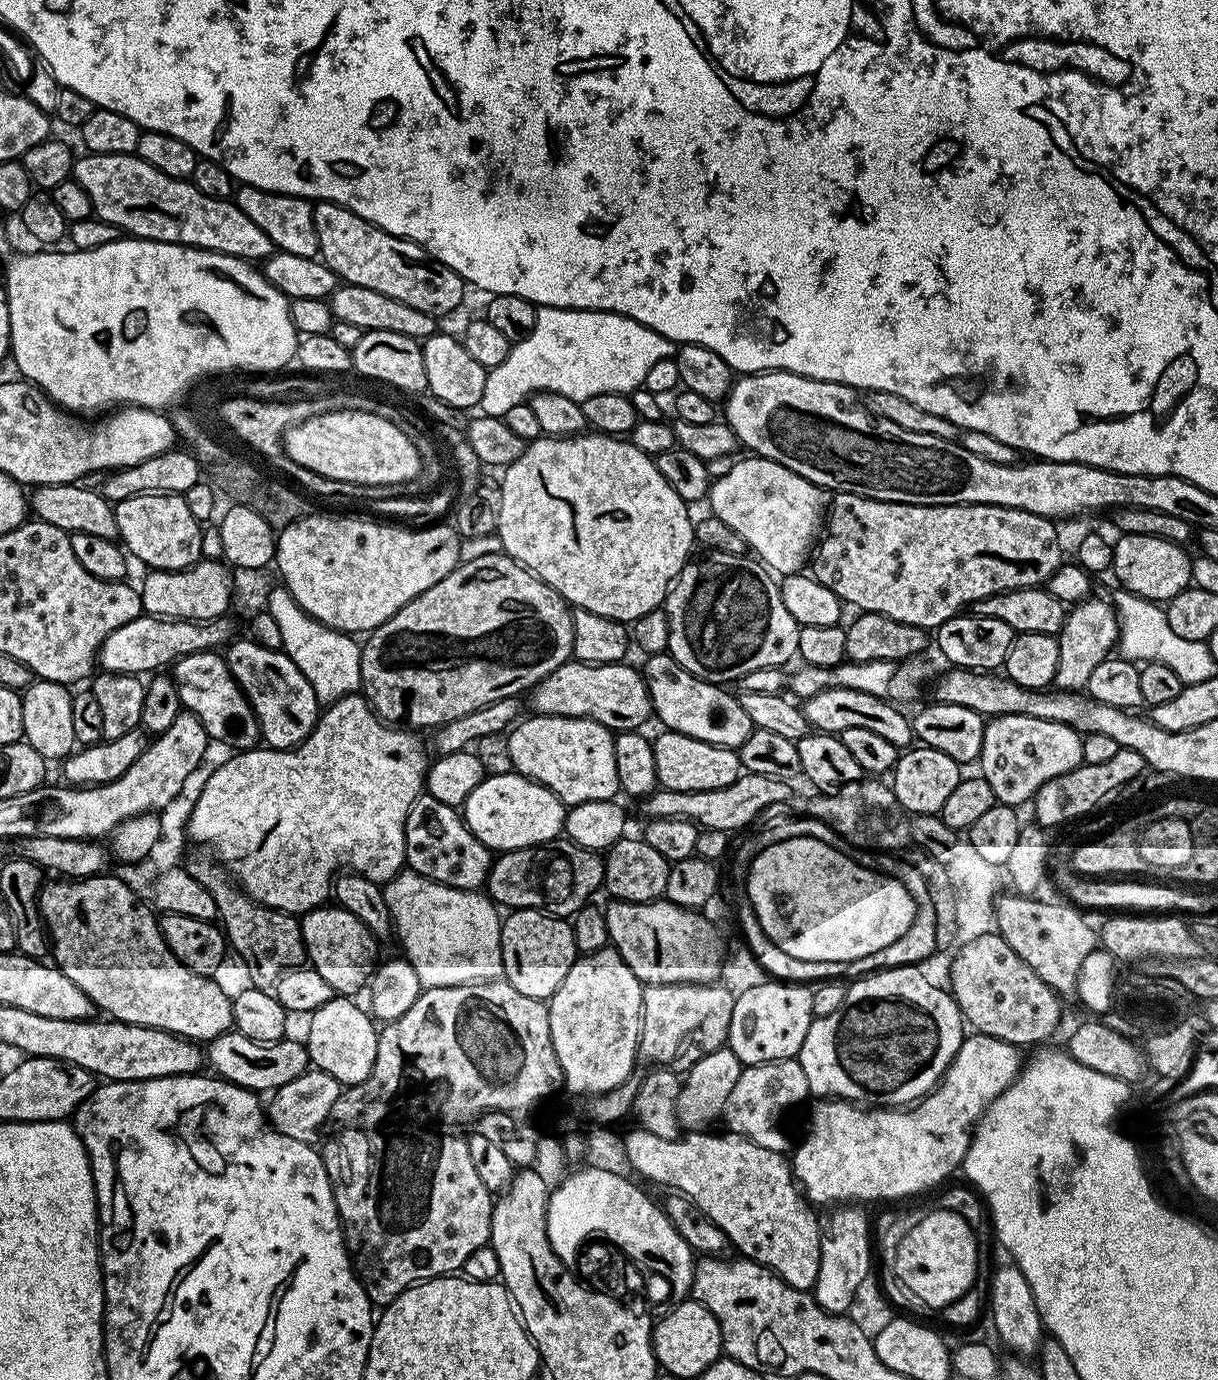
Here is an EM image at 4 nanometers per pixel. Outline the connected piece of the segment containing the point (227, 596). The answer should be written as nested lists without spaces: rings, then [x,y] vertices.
[[[201,558],[192,567],[177,572],[152,570],[147,574],[140,603],[150,616],[166,616],[174,620],[219,620],[227,613],[224,611],[228,603],[234,600],[233,577],[219,559]]]

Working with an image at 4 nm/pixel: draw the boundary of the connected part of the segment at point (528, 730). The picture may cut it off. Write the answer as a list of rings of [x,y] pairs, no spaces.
[[[532,714],[529,717],[529,720],[521,719],[507,733],[512,766],[521,776],[546,786],[565,806],[595,800],[610,800],[620,792],[618,770],[614,766],[614,736],[606,726],[593,720],[579,720],[573,716]]]

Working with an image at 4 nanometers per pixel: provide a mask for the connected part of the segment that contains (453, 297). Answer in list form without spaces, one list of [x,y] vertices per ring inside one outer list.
[[[320,202],[312,209],[318,234],[318,256],[345,284],[366,286],[435,318],[448,316],[464,300],[463,280],[420,244],[390,234],[340,204]]]

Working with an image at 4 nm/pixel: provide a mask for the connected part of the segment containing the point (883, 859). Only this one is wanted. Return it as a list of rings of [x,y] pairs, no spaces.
[[[868,850],[863,853],[862,860],[865,865],[875,868],[883,876],[893,876],[895,880],[901,880],[907,886],[910,894],[916,899],[916,917],[910,926],[910,930],[906,930],[906,934],[902,934],[902,938],[898,938],[898,942],[890,942],[890,946],[886,946],[866,958],[852,960],[852,968],[844,968],[845,977],[859,978],[865,974],[871,974],[885,968],[906,968],[923,965],[923,960],[930,959],[932,955],[936,956],[938,952],[935,946],[937,927],[935,925],[934,905],[930,902],[925,879],[909,863],[900,860],[899,855],[896,854]]]

